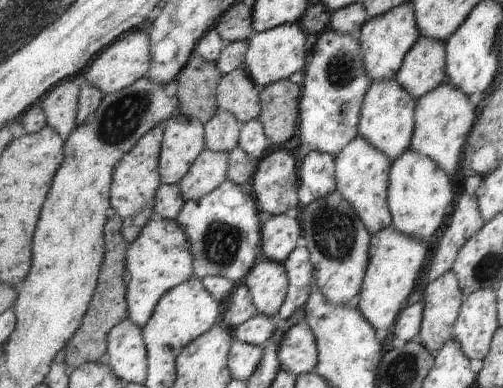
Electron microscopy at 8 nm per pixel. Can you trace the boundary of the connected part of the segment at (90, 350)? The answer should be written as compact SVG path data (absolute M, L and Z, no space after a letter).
M112 212L106 224L106 259L103 263L98 290L91 301L90 310L83 319L82 326L79 327L73 339L65 349L66 363L70 370L85 365L85 363L100 362L108 353L108 337L112 330L119 323L130 318L128 307L127 289L131 280L131 275L127 271L126 258L129 252L129 244L124 239L123 219L121 215Z

